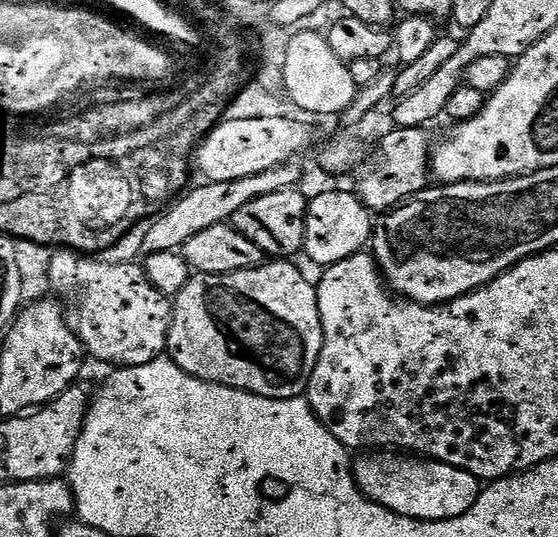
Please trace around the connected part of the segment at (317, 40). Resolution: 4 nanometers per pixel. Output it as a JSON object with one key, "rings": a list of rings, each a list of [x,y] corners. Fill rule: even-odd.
{"rings":[[[301,30],[286,51],[284,91],[288,99],[318,118],[340,117],[353,105],[358,94],[349,64],[331,50],[328,39],[317,32]]]}

